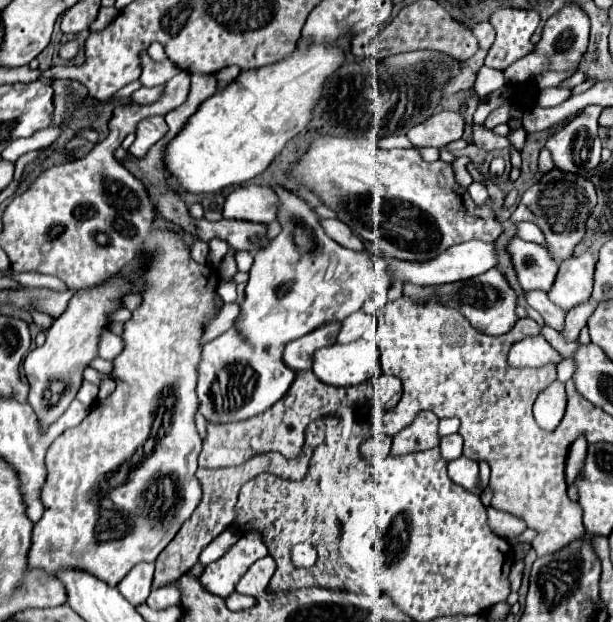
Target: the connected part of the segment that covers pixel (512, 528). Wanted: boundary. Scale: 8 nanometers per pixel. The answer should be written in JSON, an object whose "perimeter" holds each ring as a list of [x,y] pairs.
{"perimeter":[[[487,507],[487,517],[489,517],[487,519],[489,527],[497,535],[501,535],[503,539],[507,539],[507,541],[513,541],[515,537],[519,537],[527,529],[525,521],[521,521],[521,519],[513,517],[513,515],[505,513],[505,511],[499,511],[495,507]]]}

